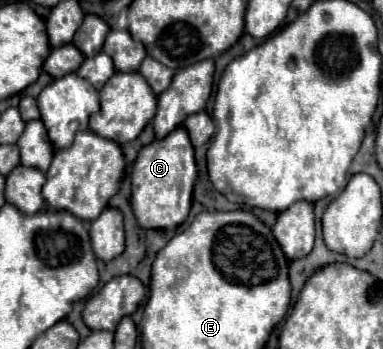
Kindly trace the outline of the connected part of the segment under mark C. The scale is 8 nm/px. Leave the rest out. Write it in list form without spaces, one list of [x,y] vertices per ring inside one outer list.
[[[176,128],[162,140],[144,146],[132,170],[132,210],[142,228],[177,228],[187,218],[197,179],[194,148],[187,130]]]

